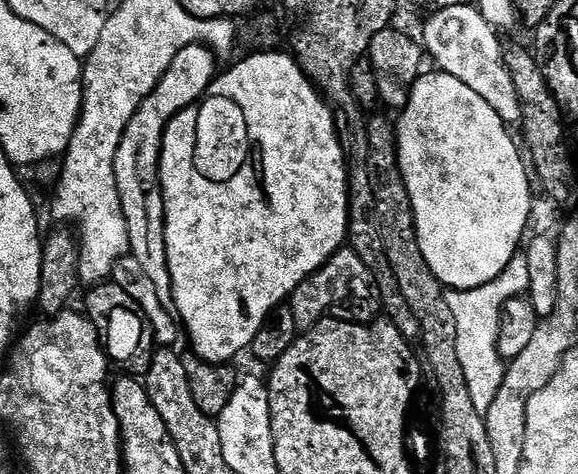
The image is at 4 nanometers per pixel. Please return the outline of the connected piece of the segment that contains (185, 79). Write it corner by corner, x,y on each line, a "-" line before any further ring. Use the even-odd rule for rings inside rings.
205,43
193,44
172,58
172,66
168,66
164,78
160,78
156,90
152,90
136,114
132,114
132,122
128,122
116,153
116,186
119,188
120,206
128,226
130,252
138,259
140,266
144,266
144,274
152,278
152,286
156,286
156,294
160,294
160,302
167,305
171,303
172,297
164,242
164,214
158,186
158,163
164,130
170,119
207,95
210,81
216,75
214,56
209,51
213,52

